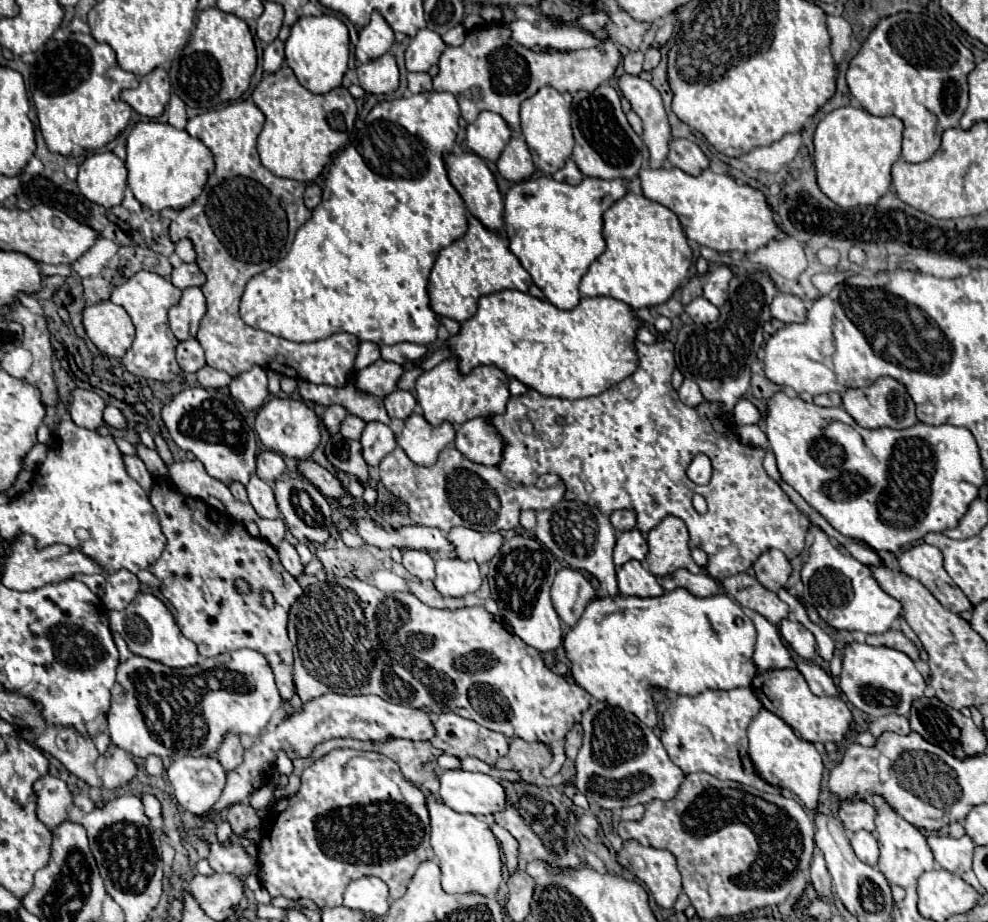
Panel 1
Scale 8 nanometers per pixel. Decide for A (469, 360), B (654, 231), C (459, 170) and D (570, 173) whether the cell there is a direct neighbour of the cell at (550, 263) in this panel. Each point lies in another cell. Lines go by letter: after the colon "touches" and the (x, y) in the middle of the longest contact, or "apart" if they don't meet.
A: touches (564, 309)
B: touches (604, 240)
C: touches (503, 212)
D: touches (567, 182)

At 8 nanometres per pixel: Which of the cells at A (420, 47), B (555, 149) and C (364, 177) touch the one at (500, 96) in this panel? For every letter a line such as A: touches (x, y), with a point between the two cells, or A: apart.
A: touches (441, 54)
B: touches (532, 96)
C: touches (454, 98)

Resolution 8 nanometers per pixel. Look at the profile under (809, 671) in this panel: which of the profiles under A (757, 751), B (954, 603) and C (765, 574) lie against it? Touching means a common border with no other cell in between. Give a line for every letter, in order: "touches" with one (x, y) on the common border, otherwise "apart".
A: apart
B: apart
C: apart

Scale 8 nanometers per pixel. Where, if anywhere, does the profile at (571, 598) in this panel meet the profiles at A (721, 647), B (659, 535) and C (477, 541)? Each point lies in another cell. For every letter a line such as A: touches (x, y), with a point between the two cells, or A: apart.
A: touches (581, 614)
B: apart
C: apart

